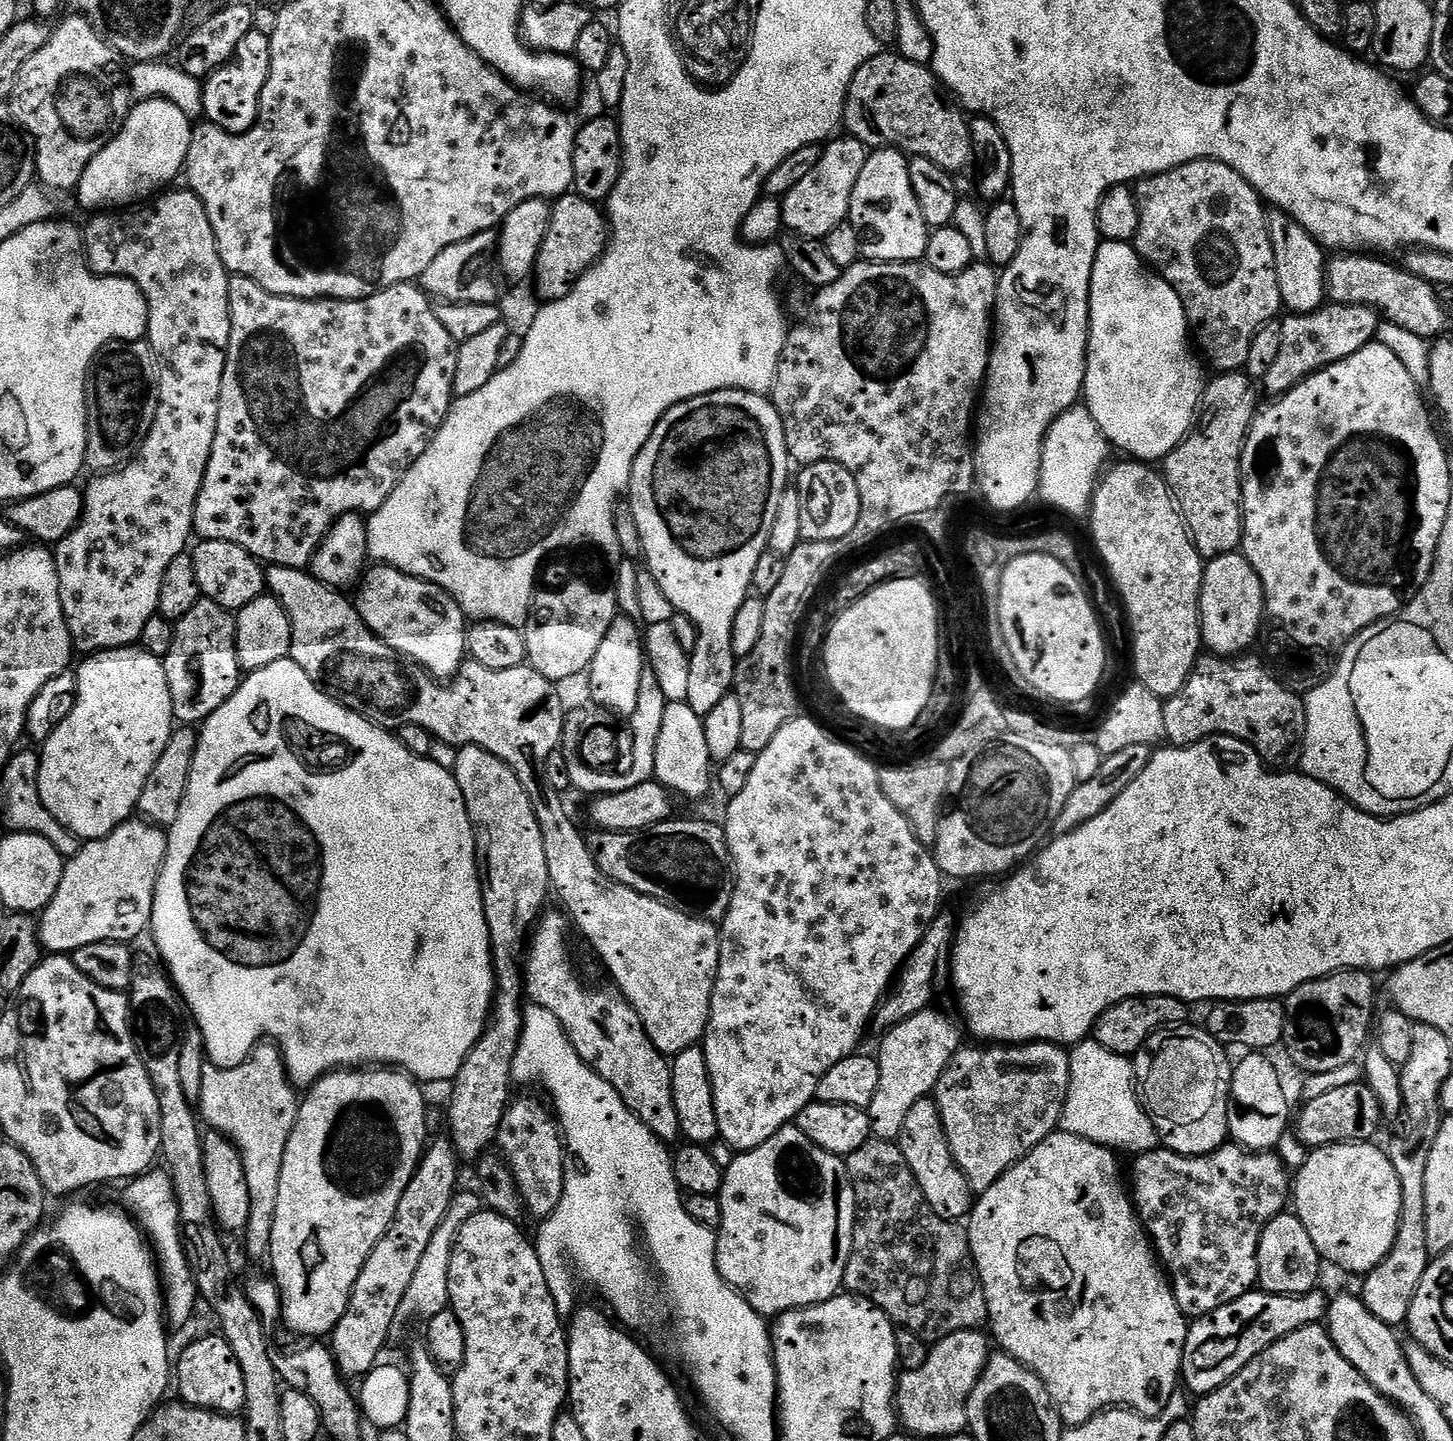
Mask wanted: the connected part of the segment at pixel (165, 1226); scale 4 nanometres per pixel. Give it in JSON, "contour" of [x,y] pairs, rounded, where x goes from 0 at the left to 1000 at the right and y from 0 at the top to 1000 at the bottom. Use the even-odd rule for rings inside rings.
{"contour":[[[103,812],[98,816],[93,817],[87,822],[85,827],[85,838],[87,839],[94,847],[97,855],[99,856],[110,881],[111,893],[114,897],[113,906],[114,916],[119,922],[127,922],[132,916],[136,906],[135,890],[131,881],[129,867],[127,863],[127,856],[124,849],[124,838],[121,827],[118,822],[118,817],[115,813]]]}

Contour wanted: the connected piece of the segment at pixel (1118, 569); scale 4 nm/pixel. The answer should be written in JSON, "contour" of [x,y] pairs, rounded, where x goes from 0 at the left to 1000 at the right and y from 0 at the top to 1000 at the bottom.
{"contour":[[[774,321],[776,322],[768,322],[759,328],[758,332],[754,337],[754,342],[752,344],[752,351],[750,359],[752,358],[752,375],[754,377],[754,380],[757,382],[757,386],[760,388],[760,391],[763,393],[763,397],[765,399],[765,402],[768,405],[768,408],[771,410],[771,414],[774,416],[774,422],[776,424],[776,430],[779,432],[779,464],[782,466],[781,471],[789,476],[795,483],[803,484],[811,482],[813,476],[820,470],[820,466],[823,459],[827,455],[827,442],[826,440],[826,410],[829,403],[829,388],[826,382],[823,381],[823,377],[820,375],[820,371],[818,370],[818,365],[812,357],[812,353],[809,349],[809,346],[804,339],[804,334],[798,327],[796,328],[792,321],[790,321]]]}

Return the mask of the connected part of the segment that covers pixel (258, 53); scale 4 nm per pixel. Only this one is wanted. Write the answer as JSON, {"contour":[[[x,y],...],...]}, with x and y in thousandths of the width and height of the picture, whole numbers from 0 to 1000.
{"contour":[[[173,19],[167,29],[164,29],[164,35],[160,38],[158,44],[154,44],[145,53],[145,58],[149,63],[149,69],[140,70],[140,83],[142,85],[156,90],[160,94],[167,94],[175,89],[179,82],[179,69],[183,60],[183,54],[186,54],[186,43],[187,42],[187,26]]]}

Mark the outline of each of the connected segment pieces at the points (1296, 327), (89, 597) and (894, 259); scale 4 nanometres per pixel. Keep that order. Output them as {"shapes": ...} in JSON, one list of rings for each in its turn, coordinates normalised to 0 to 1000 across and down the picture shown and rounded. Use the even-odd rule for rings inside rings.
{"shapes":[[[[916,210],[904,217],[893,217],[884,220],[882,222],[882,241],[880,249],[869,264],[869,274],[871,272],[873,276],[882,276],[905,258],[935,246],[935,243],[947,236],[947,230],[951,224],[950,217],[946,214]]],[[[116,132],[98,143],[94,143],[90,146],[77,146],[74,149],[66,149],[61,153],[63,153],[59,157],[57,156],[56,158],[58,176],[61,178],[61,185],[67,192],[83,192],[87,194],[92,194],[95,198],[95,201],[98,201],[102,210],[100,235],[103,240],[105,241],[105,246],[109,251],[109,277],[106,287],[106,296],[103,296],[103,301],[98,303],[95,313],[85,325],[63,331],[64,333],[61,334],[61,339],[57,339],[58,356],[54,365],[51,365],[51,368],[48,368],[48,371],[45,371],[45,373],[43,373],[43,376],[37,378],[39,398],[43,415],[43,426],[45,429],[45,434],[50,441],[50,449],[55,454],[72,452],[76,450],[87,450],[93,448],[96,443],[100,432],[103,432],[103,429],[109,425],[109,412],[111,410],[111,400],[114,398],[114,393],[117,393],[117,390],[120,390],[120,387],[127,385],[128,381],[130,380],[129,374],[133,374],[134,372],[132,363],[135,356],[136,343],[139,340],[139,332],[142,329],[142,323],[145,321],[145,312],[147,310],[147,301],[150,298],[150,279],[153,273],[153,260],[156,254],[154,245],[156,244],[158,237],[158,207],[157,206],[158,189],[150,176],[150,171],[147,165],[147,160],[145,157],[145,151],[142,151],[142,146],[138,138],[135,137],[134,133]]],[[[619,103],[598,105],[596,115],[591,121],[591,129],[585,137],[583,155],[589,159],[592,176],[595,181],[606,183],[627,183],[635,181],[640,160],[632,146],[629,129],[626,129],[626,109]]]]}

